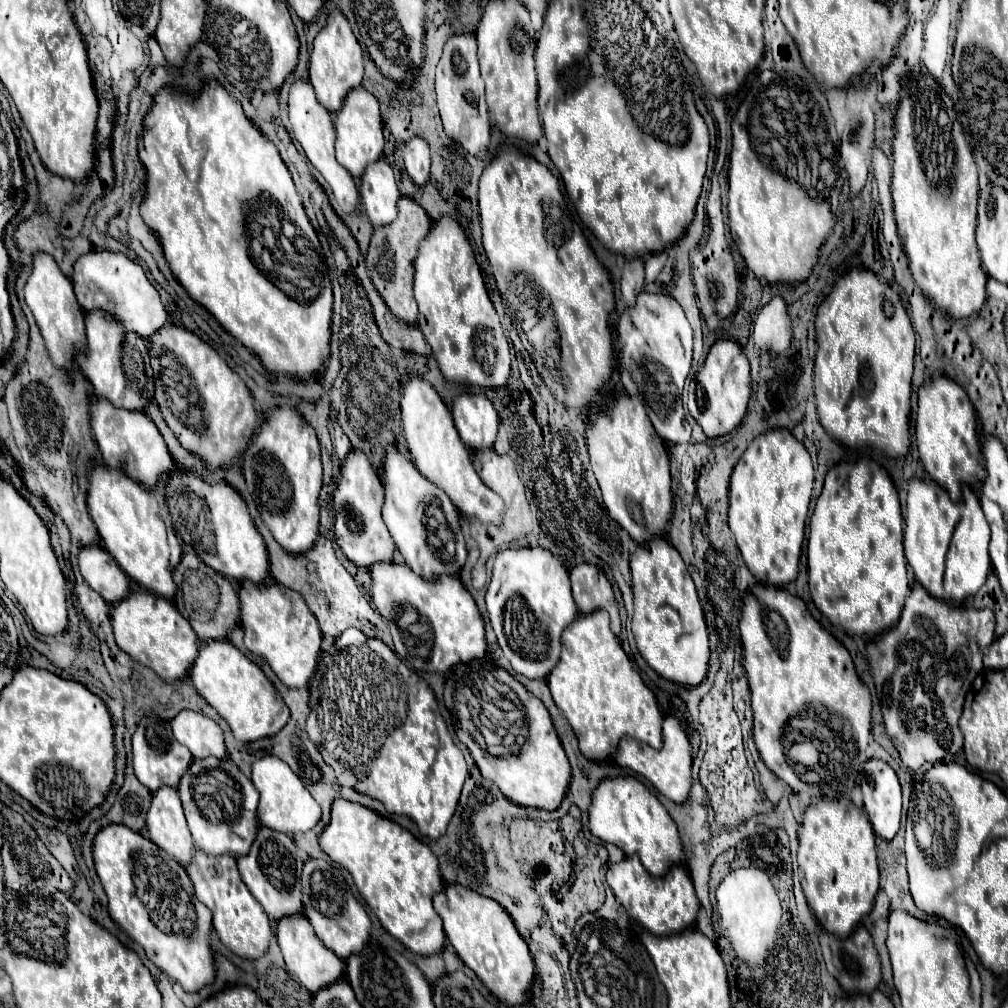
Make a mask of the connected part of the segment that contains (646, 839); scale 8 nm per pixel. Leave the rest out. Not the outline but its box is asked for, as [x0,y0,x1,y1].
[588,777,684,875]

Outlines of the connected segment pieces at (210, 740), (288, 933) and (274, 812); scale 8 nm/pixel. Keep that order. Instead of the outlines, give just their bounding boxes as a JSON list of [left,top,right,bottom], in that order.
[[170,711,226,759],[276,913,344,993],[252,755,320,835]]

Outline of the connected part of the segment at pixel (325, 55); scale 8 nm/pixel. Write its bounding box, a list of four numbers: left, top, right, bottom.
[310,9,364,111]

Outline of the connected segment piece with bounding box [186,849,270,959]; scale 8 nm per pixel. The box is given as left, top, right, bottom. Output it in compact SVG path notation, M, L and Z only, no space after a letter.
M194 849L192 861L186 867L186 873L196 889L196 897L200 903L204 903L214 919L212 925L220 937L220 941L236 955L246 959L258 959L266 953L270 943L270 919L262 905L256 901L256 897L248 891L248 887L242 883L240 873L236 869L236 857L230 855L206 855L200 849Z

